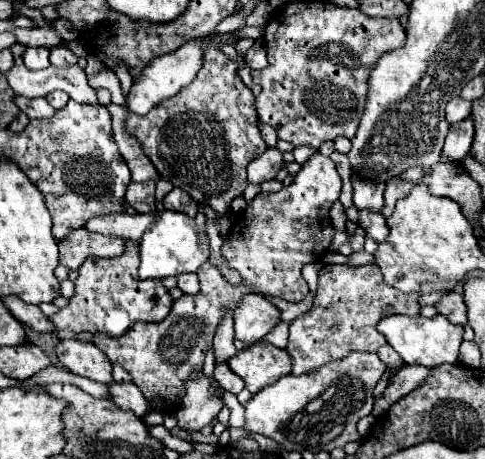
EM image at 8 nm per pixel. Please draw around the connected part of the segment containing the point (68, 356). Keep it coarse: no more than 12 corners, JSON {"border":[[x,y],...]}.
{"border":[[61,340],[57,358],[73,374],[113,382],[93,342]]}

